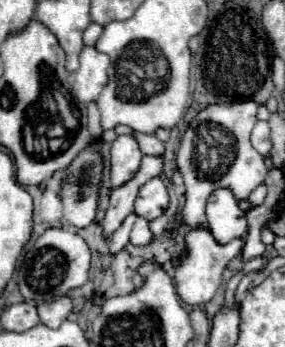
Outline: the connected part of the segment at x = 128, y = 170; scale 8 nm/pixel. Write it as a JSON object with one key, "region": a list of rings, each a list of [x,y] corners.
{"region":[[[117,136],[111,144],[111,184],[119,188],[127,184],[139,170],[141,164],[141,150],[133,136]]]}

